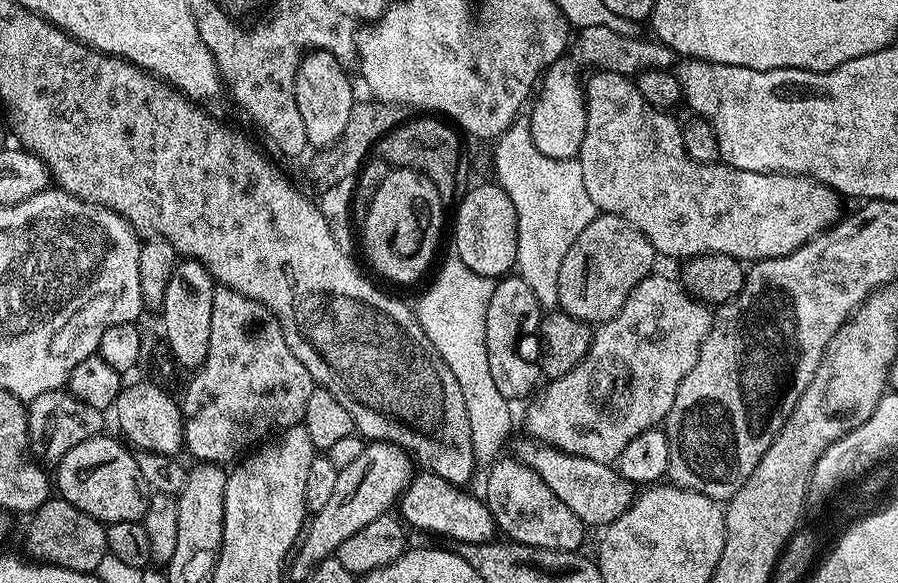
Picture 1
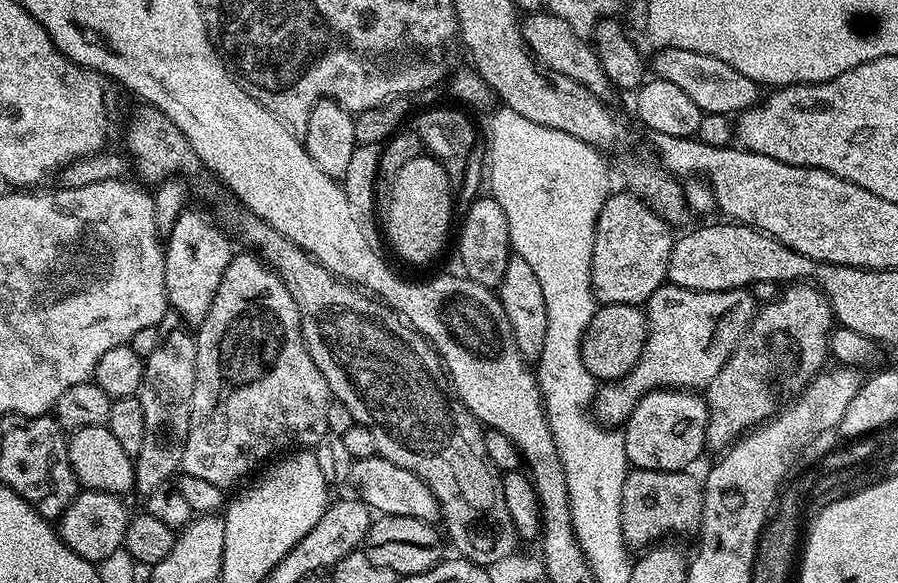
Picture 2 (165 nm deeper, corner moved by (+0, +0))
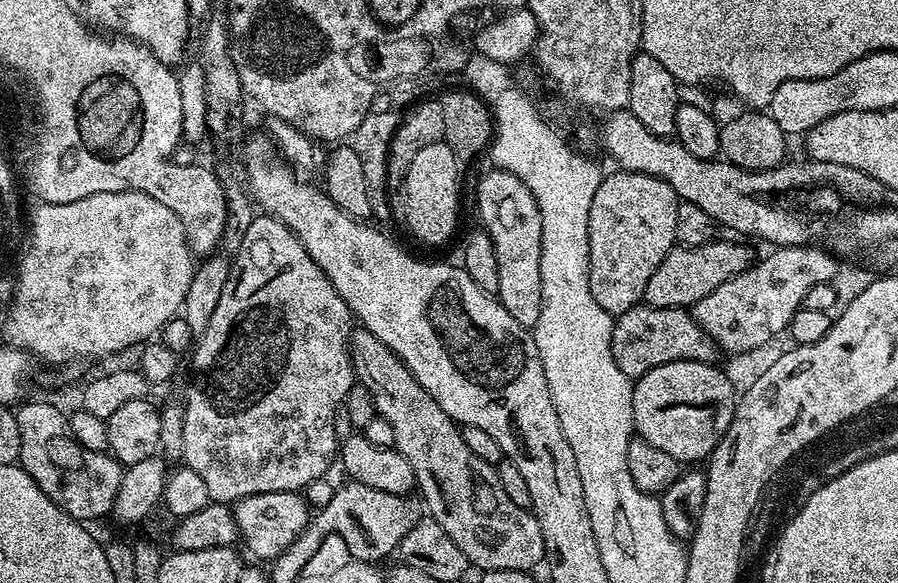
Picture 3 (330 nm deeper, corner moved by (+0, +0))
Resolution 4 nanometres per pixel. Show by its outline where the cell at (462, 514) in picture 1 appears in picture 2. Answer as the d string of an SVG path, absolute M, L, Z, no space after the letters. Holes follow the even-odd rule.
M379 454L370 458L352 461L352 469L348 475L348 484L362 503L367 504L373 513L380 516L401 516L402 518L418 518L422 522L435 525L440 520L440 503L438 498L410 470L402 470L402 466L394 466Z

